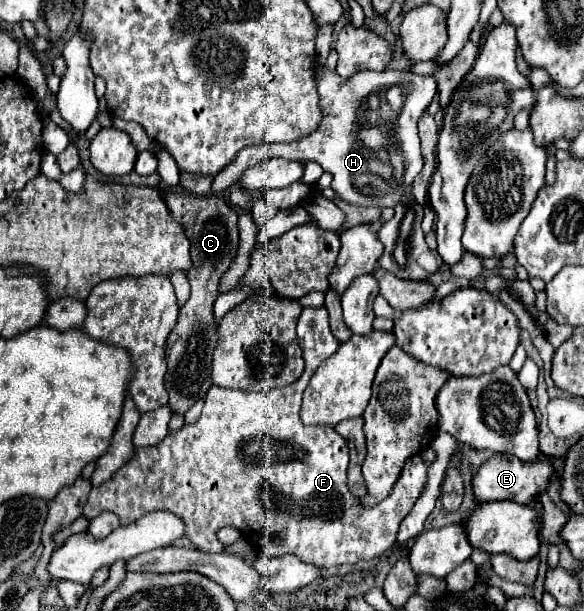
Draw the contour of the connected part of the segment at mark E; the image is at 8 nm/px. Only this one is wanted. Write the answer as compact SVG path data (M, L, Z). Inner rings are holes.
M494 454L474 474L472 488L474 488L474 496L476 496L478 502L514 500L514 502L520 502L520 504L530 504L534 498L538 498L542 492L548 490L548 484L550 484L550 478L552 478L554 472L556 472L556 468L548 458L524 462L524 460L520 460L512 454Z

